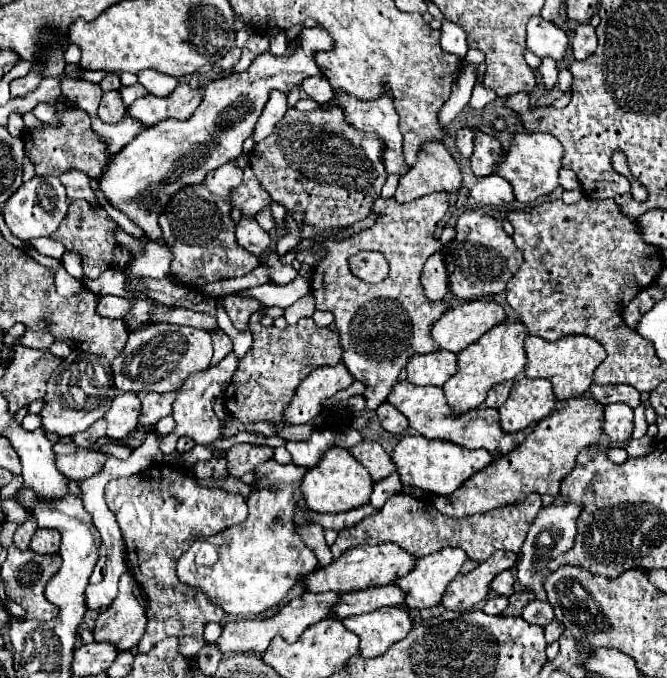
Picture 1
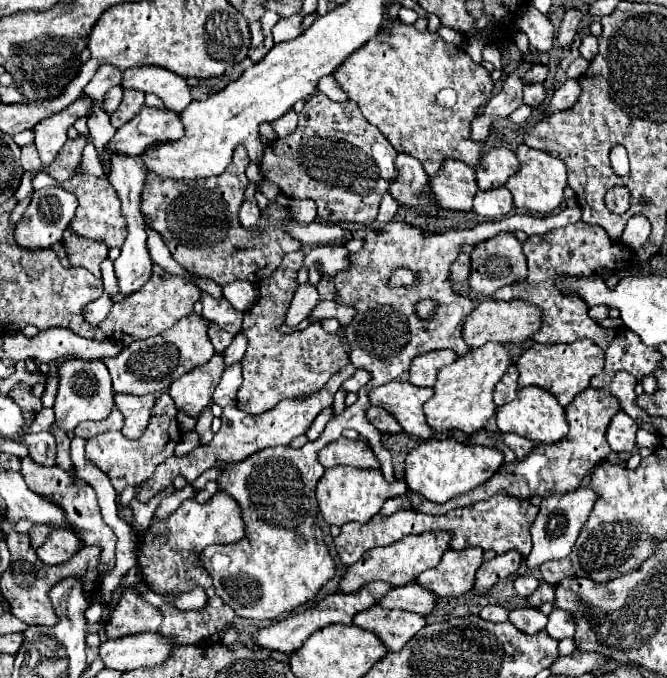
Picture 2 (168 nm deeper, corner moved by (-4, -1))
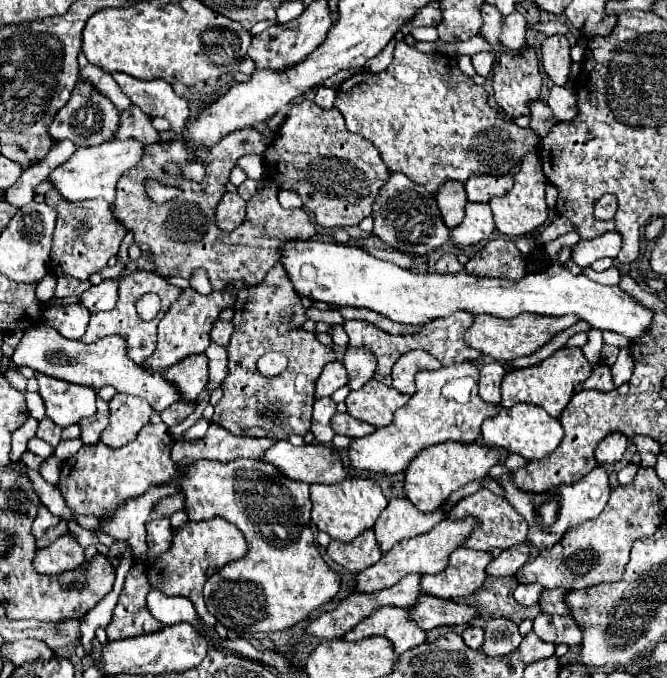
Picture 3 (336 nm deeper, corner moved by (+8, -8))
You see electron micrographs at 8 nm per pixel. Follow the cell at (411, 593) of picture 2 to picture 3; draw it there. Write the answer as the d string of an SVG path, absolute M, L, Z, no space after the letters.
M424 594L418 604L410 608L410 616L424 630L434 630L438 626L466 626L478 618L480 612L464 602Z

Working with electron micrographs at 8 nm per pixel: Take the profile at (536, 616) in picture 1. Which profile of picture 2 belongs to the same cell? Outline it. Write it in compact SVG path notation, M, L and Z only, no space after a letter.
M524 607L524 609L514 609L510 611L508 617L522 633L538 633L540 629L546 627L548 623L548 615L544 615L540 609L536 607Z

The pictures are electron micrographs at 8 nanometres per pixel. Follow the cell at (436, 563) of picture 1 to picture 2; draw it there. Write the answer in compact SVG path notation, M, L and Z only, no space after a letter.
M480 547L462 551L448 549L438 567L420 573L416 583L434 595L440 595L440 599L460 597L472 589L474 573L482 565L482 553L484 551Z

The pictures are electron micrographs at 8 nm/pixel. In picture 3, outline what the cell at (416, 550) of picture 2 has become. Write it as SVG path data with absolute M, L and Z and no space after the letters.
M472 516L462 518L462 520L454 520L454 522L450 518L444 518L430 532L426 532L422 536L416 536L416 538L408 538L408 540L398 542L374 566L370 566L370 568L366 568L366 570L362 570L358 574L356 592L368 592L368 594L372 594L372 592L390 588L396 582L400 582L404 576L414 574L414 572L420 572L420 574L440 574L440 572L444 572L446 566L448 566L448 556L456 548L460 548L464 544L464 540L472 534L472 530L476 528L476 524L478 524L476 518L472 518Z

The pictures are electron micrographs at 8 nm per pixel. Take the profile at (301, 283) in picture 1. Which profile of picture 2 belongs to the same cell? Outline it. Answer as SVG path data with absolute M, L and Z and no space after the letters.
M236 281L230 285L224 285L224 297L230 301L230 305L238 311L248 311L258 299L258 287L252 283L244 283L244 281Z

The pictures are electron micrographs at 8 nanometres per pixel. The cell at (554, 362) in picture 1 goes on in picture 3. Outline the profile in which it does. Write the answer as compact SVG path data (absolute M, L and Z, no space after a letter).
M562 348L558 352L554 352L550 358L542 360L538 366L530 366L530 368L520 368L520 370L510 370L504 376L502 382L502 408L512 408L514 404L534 404L534 406L542 406L550 416L560 416L562 410L568 406L572 394L574 394L574 386L578 382L584 382L584 378L588 378L592 374L592 364L584 358L580 348Z

